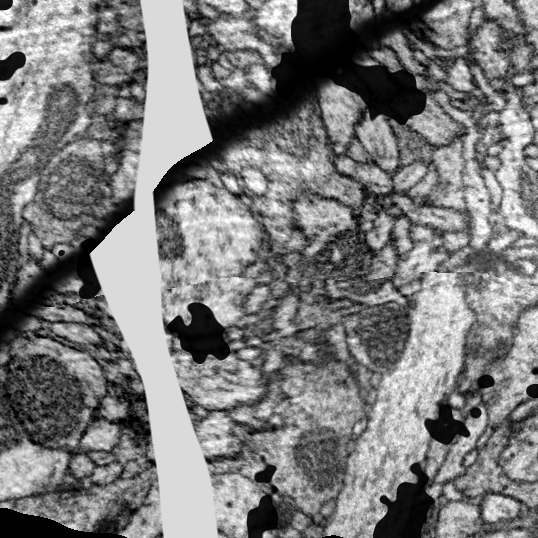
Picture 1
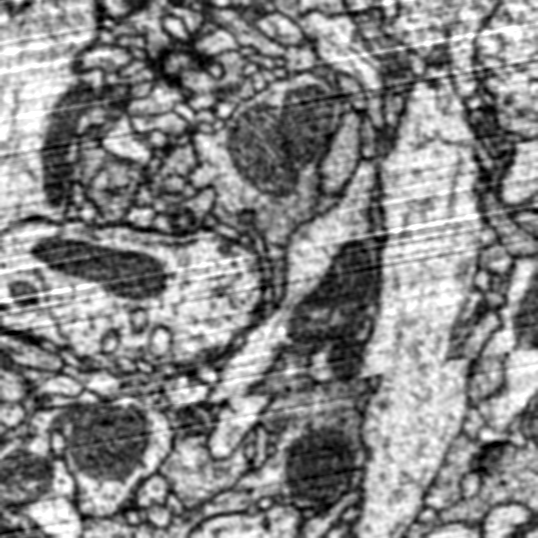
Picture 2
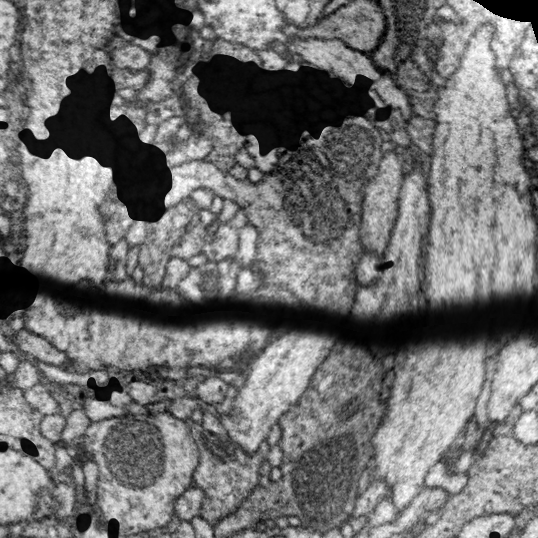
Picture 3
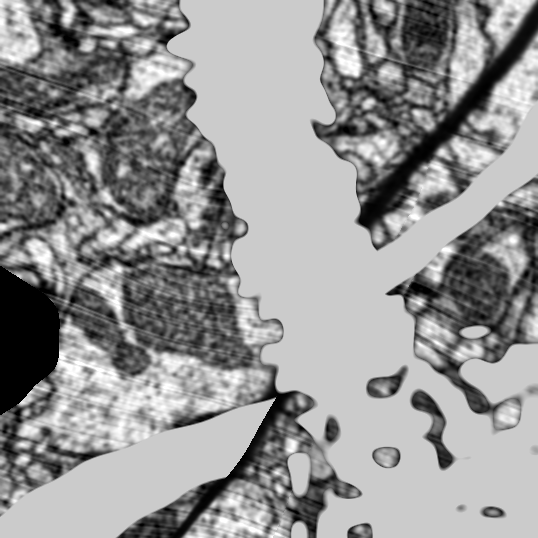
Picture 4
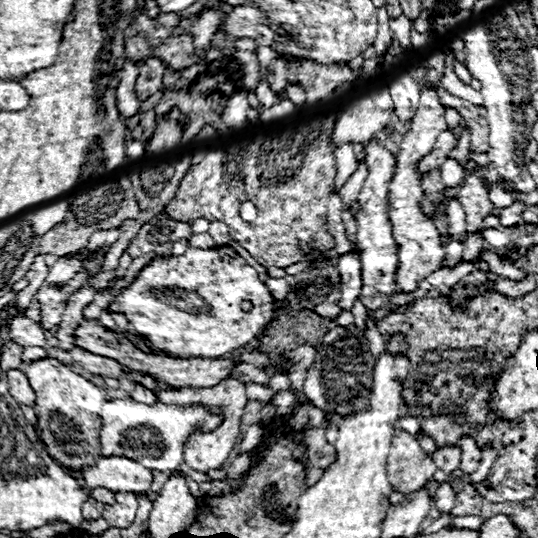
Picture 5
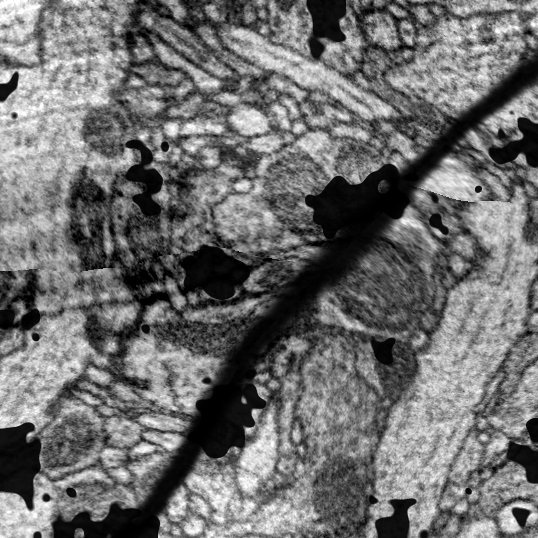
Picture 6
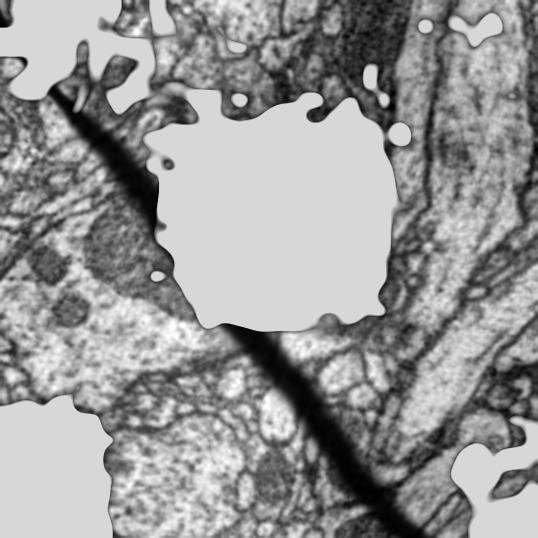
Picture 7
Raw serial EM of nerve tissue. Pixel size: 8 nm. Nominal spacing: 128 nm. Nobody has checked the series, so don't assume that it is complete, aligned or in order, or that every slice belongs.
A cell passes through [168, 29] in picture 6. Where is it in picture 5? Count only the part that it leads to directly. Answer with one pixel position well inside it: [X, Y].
[248, 23]

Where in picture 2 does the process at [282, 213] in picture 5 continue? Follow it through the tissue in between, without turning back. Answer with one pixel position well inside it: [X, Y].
[266, 161]

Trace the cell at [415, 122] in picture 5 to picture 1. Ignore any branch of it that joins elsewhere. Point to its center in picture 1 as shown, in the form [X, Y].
[453, 242]

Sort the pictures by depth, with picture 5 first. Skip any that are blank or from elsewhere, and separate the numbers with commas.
5, 1, 6, 2, 3, 7, 4

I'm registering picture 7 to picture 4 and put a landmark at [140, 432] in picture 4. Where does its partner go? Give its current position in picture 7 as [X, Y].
[98, 389]

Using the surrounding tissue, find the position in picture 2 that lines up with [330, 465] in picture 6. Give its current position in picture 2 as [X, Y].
[307, 445]

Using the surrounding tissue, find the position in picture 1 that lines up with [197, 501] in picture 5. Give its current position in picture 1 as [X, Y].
[244, 447]

